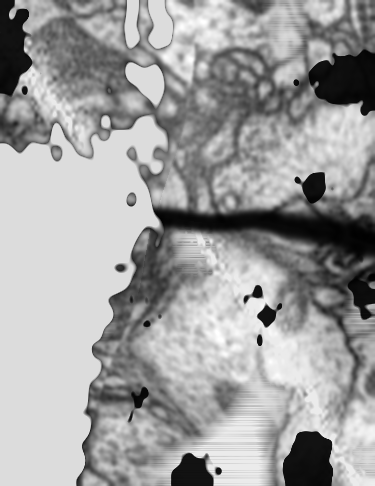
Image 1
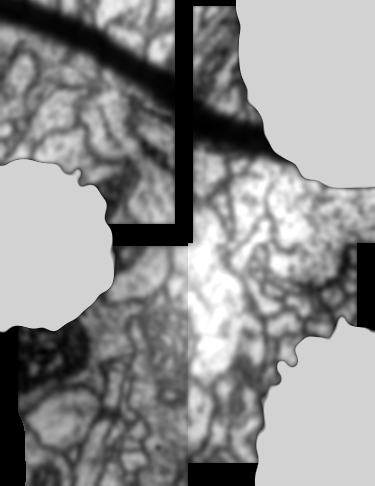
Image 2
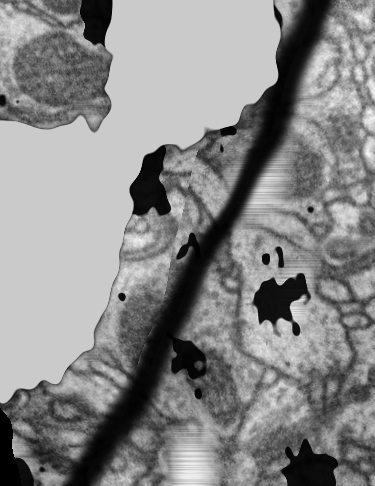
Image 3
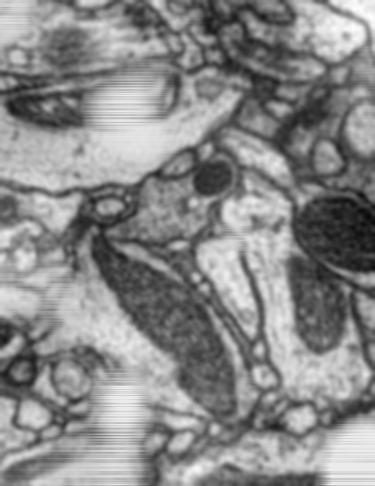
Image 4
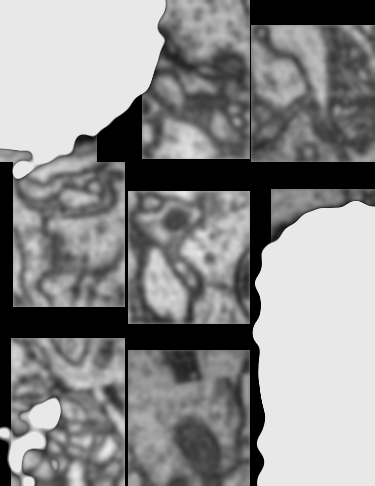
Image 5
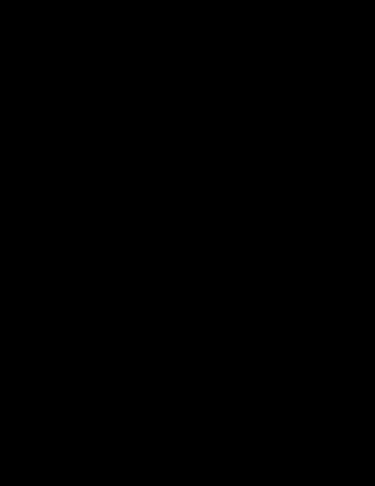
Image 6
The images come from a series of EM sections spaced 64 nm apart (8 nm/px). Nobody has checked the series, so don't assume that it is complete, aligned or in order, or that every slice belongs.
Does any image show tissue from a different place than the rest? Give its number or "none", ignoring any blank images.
2

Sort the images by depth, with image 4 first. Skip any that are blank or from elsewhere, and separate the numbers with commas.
4, 5, 3, 1

